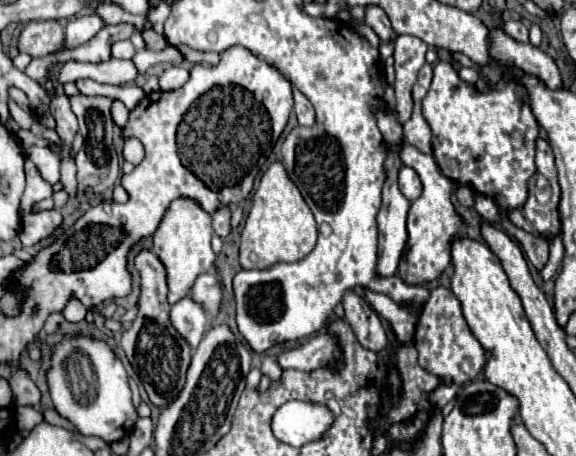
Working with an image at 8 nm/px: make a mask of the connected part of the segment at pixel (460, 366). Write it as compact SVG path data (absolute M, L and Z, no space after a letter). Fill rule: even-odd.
M448 287L432 289L428 301L422 305L414 331L414 347L418 349L420 367L436 375L444 385L464 385L466 381L472 381L488 361L484 347L474 337L462 315L458 297Z

